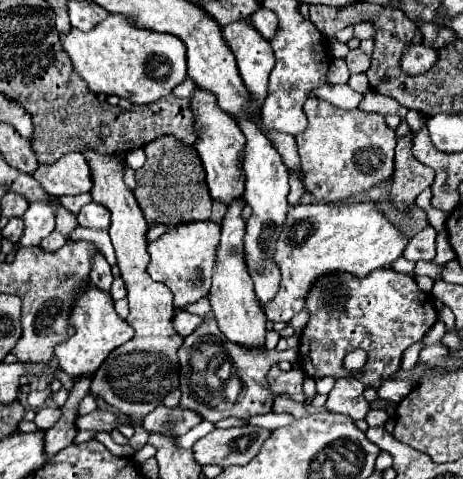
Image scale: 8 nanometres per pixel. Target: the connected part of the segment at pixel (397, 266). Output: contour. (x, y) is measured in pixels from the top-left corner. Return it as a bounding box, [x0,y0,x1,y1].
[391,256,415,278]

